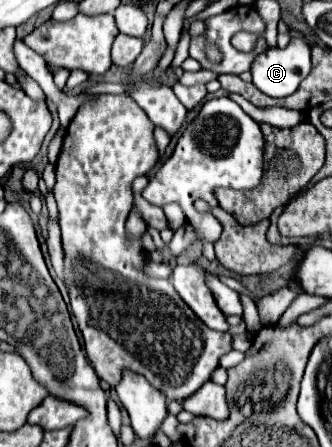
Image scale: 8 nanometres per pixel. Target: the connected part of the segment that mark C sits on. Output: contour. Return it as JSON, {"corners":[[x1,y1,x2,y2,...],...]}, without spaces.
{"corners":[[292,38,286,48,276,46,258,54,250,68,252,84,274,98,294,94,312,70,310,48,312,44,306,38]]}

